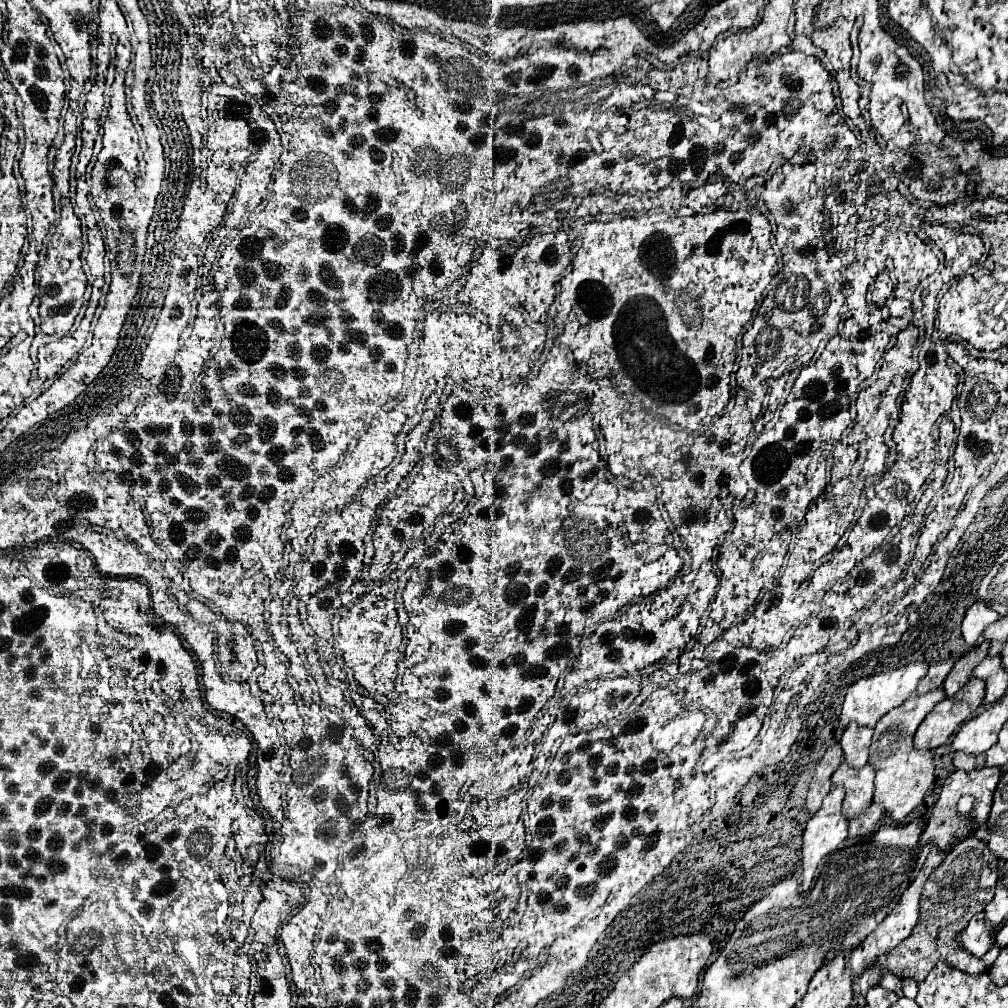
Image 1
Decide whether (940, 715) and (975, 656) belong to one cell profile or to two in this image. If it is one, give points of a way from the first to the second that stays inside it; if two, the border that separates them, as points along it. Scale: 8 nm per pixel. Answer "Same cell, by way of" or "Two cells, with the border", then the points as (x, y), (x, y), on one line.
Two cells, with the border (946, 698), (954, 698), (958, 694), (958, 691), (960, 691), (960, 689), (962, 689), (962, 687), (964, 687), (964, 685), (972, 677)

